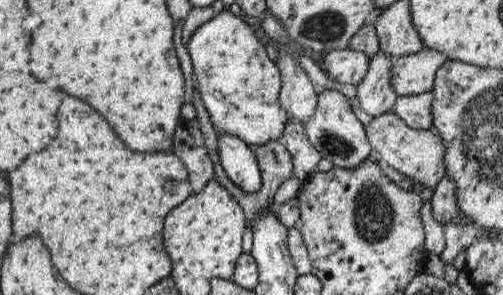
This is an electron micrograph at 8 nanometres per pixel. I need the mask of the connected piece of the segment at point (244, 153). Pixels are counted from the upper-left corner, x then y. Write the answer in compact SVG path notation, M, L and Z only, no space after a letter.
M216 130L218 161L226 177L240 188L242 193L256 193L260 189L260 173L253 149L240 139Z

